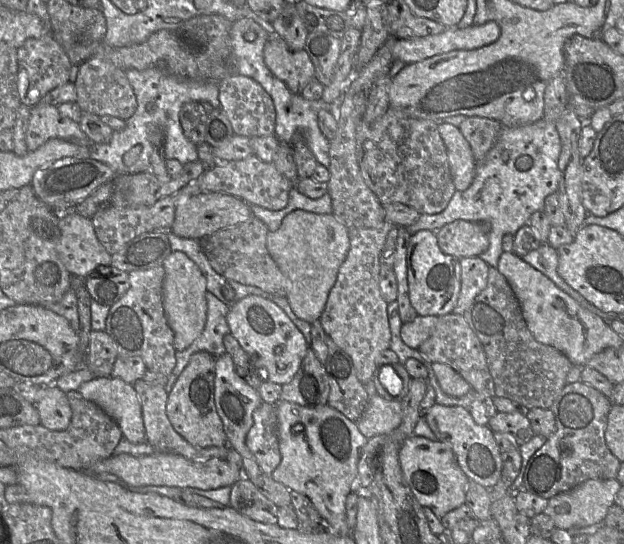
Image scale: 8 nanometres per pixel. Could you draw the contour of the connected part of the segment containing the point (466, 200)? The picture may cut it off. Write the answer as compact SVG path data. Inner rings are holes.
M541 119L534 123L519 126L503 126L500 134L488 151L485 159L476 164L476 172L470 186L464 191L453 194L447 207L436 214L421 214L418 220L406 227L413 235L421 230L437 232L444 225L455 220L478 221L487 220L491 223L488 234L489 246L478 257L490 267L497 267L502 254L502 238L505 234L515 233L529 223L530 216L543 210L545 198L557 192L560 172L558 158L561 152L561 141L554 121ZM528 155L533 159L529 170L517 169L516 159Z

